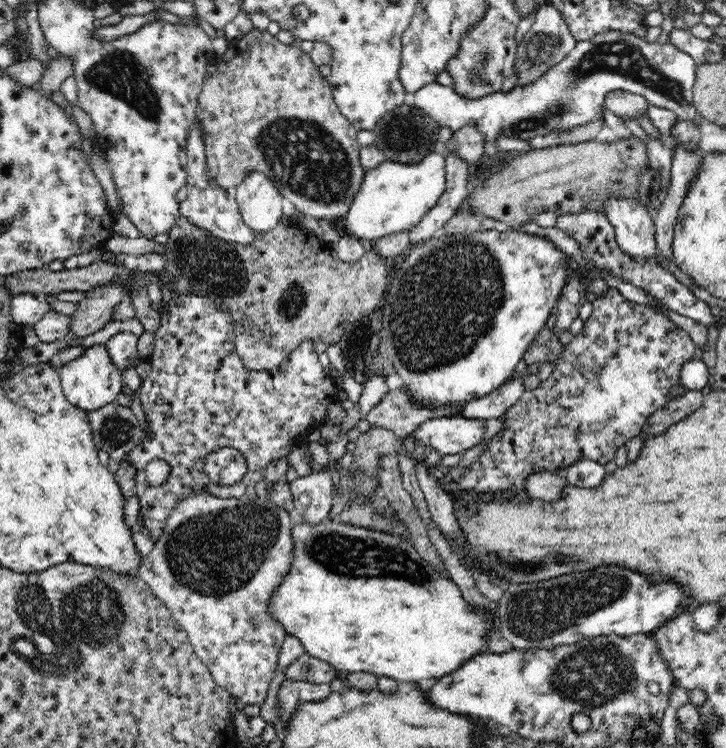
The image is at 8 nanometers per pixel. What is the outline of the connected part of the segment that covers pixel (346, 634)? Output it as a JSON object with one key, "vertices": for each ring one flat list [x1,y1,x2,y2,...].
{"vertices":[[299,517,294,520,291,533,292,562,279,587,276,587,270,595,269,614,278,624,281,624,287,635,295,636,301,642,307,654,327,662,338,675,360,671,377,676,388,676,396,681,428,684,438,676,454,672,466,659,471,659,471,656,486,652,485,638,493,629,496,617,492,617,489,610,475,610,475,606,462,596,458,585,450,577,441,574,433,564,426,562,410,540,379,530,340,523,338,520,324,519,320,524,312,526]]}

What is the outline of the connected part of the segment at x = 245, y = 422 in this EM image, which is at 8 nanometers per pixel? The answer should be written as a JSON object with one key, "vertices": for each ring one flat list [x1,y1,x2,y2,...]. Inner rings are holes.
{"vertices":[[188,292,188,294,182,294,182,296,175,295,169,300,167,313,162,313,159,320,159,327,155,333,155,342,153,354,150,356,151,373,144,378,141,387,139,388,139,398,145,412,148,428,150,428,150,434,144,435,139,445,136,445,124,458,123,462,131,462,131,465,135,468,135,489,136,496,140,499,140,510,138,516,143,522,142,534,150,536,152,542,156,542,162,532,164,532,164,526,166,526,166,520,172,512,172,508,175,508,176,502,180,501,183,497,190,497,194,494,213,494,220,499,237,499,244,502,252,502,257,498,256,484,259,480,264,479,264,470,268,464,272,464,274,460,278,458,284,458,290,454,290,450,294,448,294,444,298,436,302,436,306,429,319,427,321,421,327,416,328,406,332,403,339,401,338,389,334,379,330,376,329,371,322,368,319,362,319,355,315,349,315,342,311,340,303,340,298,348,295,348,293,352,288,354,288,357,277,367,276,371,252,371,246,368,237,354,235,349,236,333,234,332,234,319,230,315,228,309,220,309,214,300,210,300,206,296,197,296,194,292],[218,448,235,448,238,452,241,452,246,459,247,473,242,477,242,480,232,485,216,484,210,481,210,477,204,473,204,458,207,454,210,454,212,450,218,450],[162,459,167,463,170,469,170,474,166,477,166,480,159,485,152,485,146,478,145,468,151,460]]}

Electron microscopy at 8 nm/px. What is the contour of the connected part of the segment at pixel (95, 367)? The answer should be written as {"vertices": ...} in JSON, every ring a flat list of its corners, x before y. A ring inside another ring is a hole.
{"vertices":[[95,344,76,360,68,362,58,369,60,386,66,399,72,405,88,412,105,404,124,399,126,391,123,386,123,375,120,369,113,364,108,355,106,345]]}

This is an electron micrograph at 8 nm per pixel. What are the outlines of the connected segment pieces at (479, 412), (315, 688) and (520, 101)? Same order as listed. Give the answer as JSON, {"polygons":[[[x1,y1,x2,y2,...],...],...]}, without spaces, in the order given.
{"polygons":[[[526,374,502,383,496,390,483,397,466,402,459,413,462,417,490,420,502,417,506,410,524,394,524,378]],[[280,680,277,692,278,705,280,705,280,718,284,727,289,726,291,715,300,702,316,702,325,700,331,694,329,683,316,684,312,681]],[[614,30,596,34,596,36,592,36,592,40,580,40,568,52,564,60,560,60,556,66,548,68,542,76,538,76,538,80,534,80,528,86,522,86,522,88,515,86,507,93,498,91,488,94,484,98,468,100,454,92,452,87,440,85,434,81,414,92,413,106,418,112,434,119,440,126,450,127,453,131,457,131,467,124,476,125,489,146,495,146,495,140,501,134,514,136,518,140,530,140,534,136,546,136,554,130,567,130,599,119,603,114,604,101,612,92,628,91,642,95,649,104,675,112,678,119,692,121,692,118,698,116,693,103,692,90,696,70,696,61,669,42,666,44,657,41,648,43,635,34]]]}

